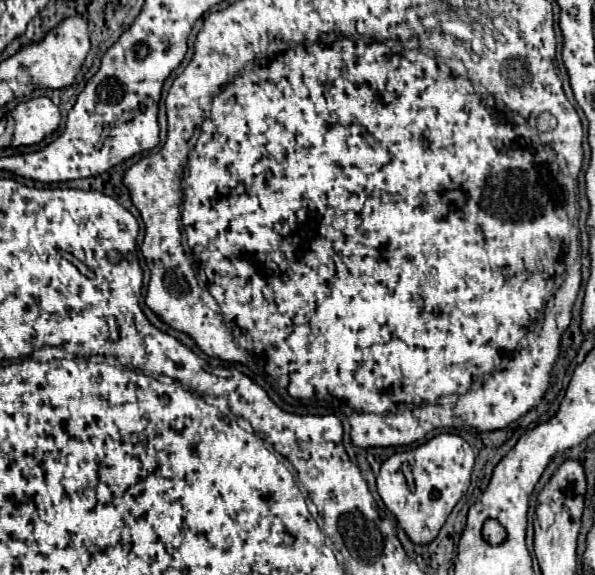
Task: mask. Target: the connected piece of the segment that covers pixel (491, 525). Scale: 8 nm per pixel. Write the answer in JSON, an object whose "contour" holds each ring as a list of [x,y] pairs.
{"contour":[[[489,519],[485,525],[483,525],[483,537],[489,541],[489,543],[501,543],[505,539],[505,529],[499,521],[495,519]]]}

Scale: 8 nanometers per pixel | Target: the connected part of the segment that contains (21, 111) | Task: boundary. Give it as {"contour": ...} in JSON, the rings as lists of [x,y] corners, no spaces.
{"contour":[[[35,97],[27,103],[19,103],[9,117],[15,119],[15,133],[11,139],[15,147],[41,143],[45,137],[51,137],[61,123],[59,109],[47,97]]]}

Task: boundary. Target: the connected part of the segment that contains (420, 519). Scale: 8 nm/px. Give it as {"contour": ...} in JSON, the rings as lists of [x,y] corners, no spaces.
{"contour":[[[441,433],[419,447],[395,453],[387,461],[383,461],[377,477],[379,495],[413,543],[427,545],[437,537],[449,513],[469,489],[473,461],[475,455],[469,443],[459,435],[449,433]]]}

